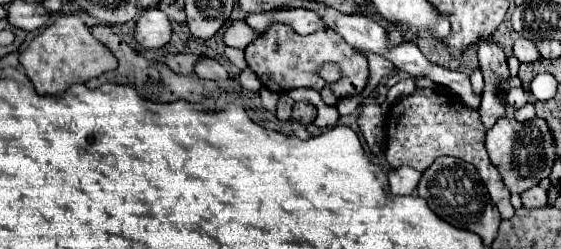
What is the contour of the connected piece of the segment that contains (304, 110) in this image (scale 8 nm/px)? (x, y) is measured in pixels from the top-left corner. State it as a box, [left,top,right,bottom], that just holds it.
[293,102,317,124]

